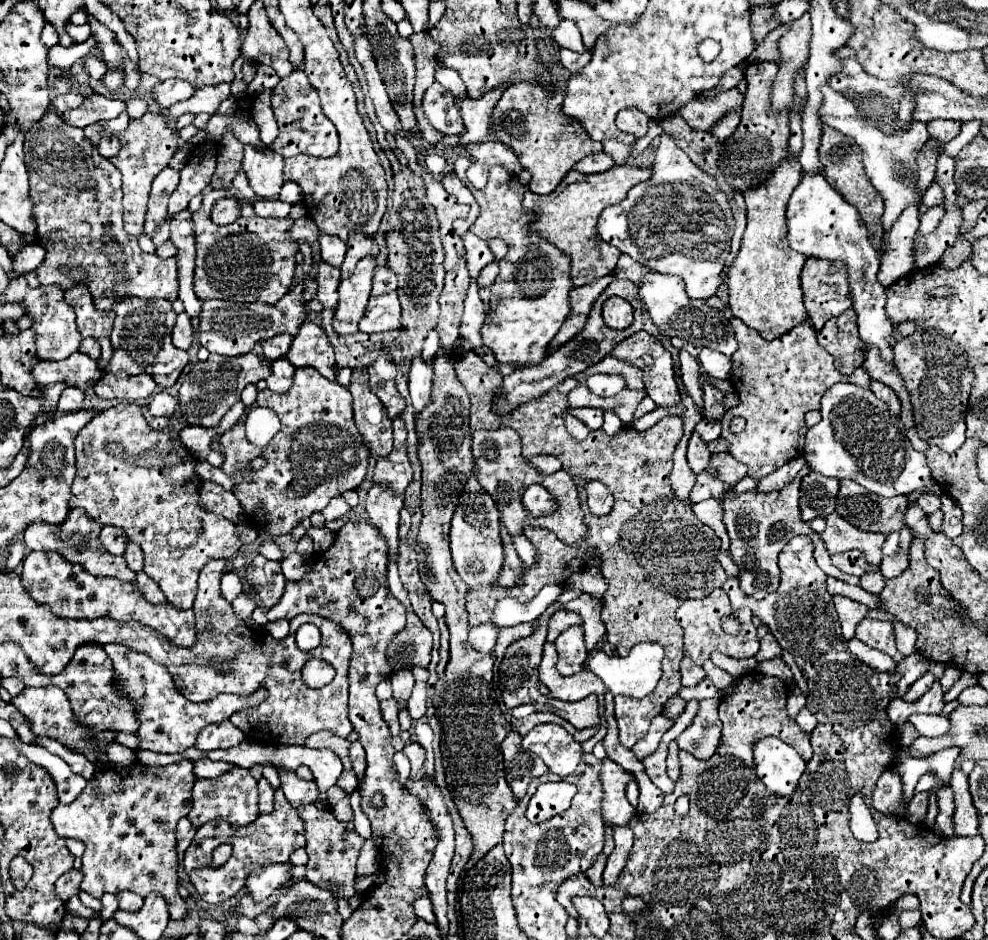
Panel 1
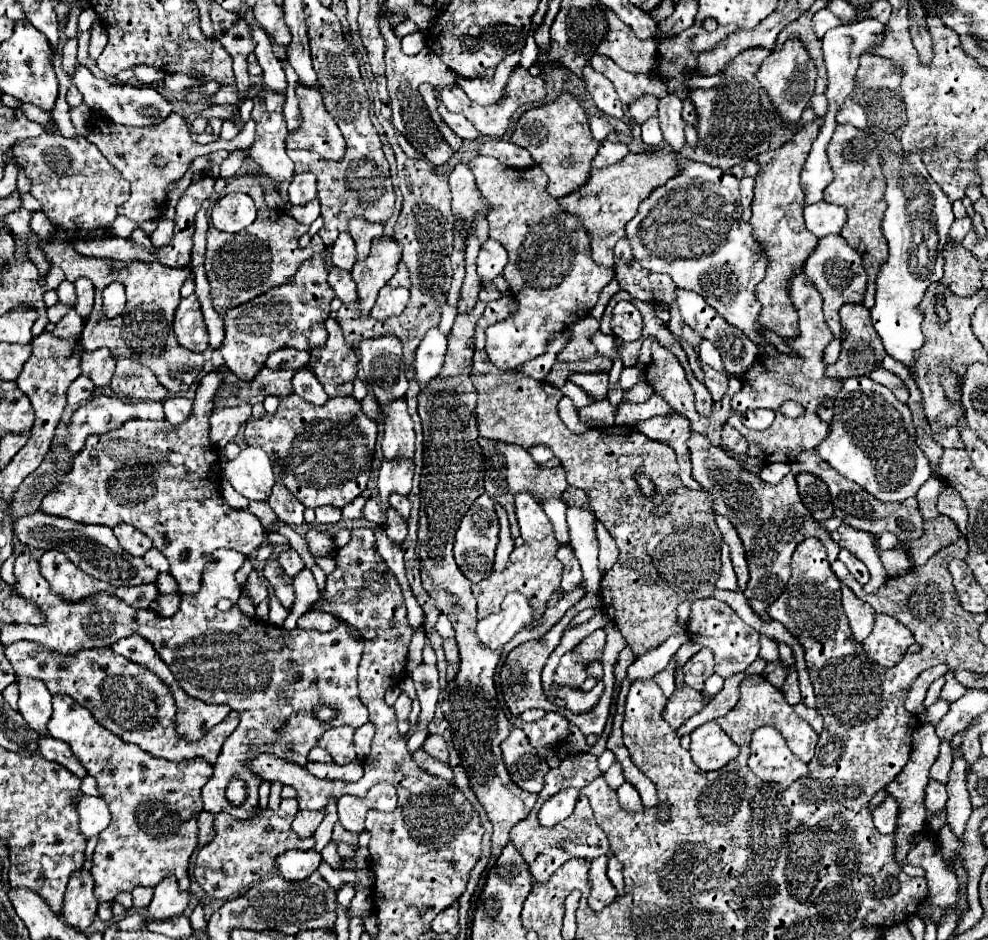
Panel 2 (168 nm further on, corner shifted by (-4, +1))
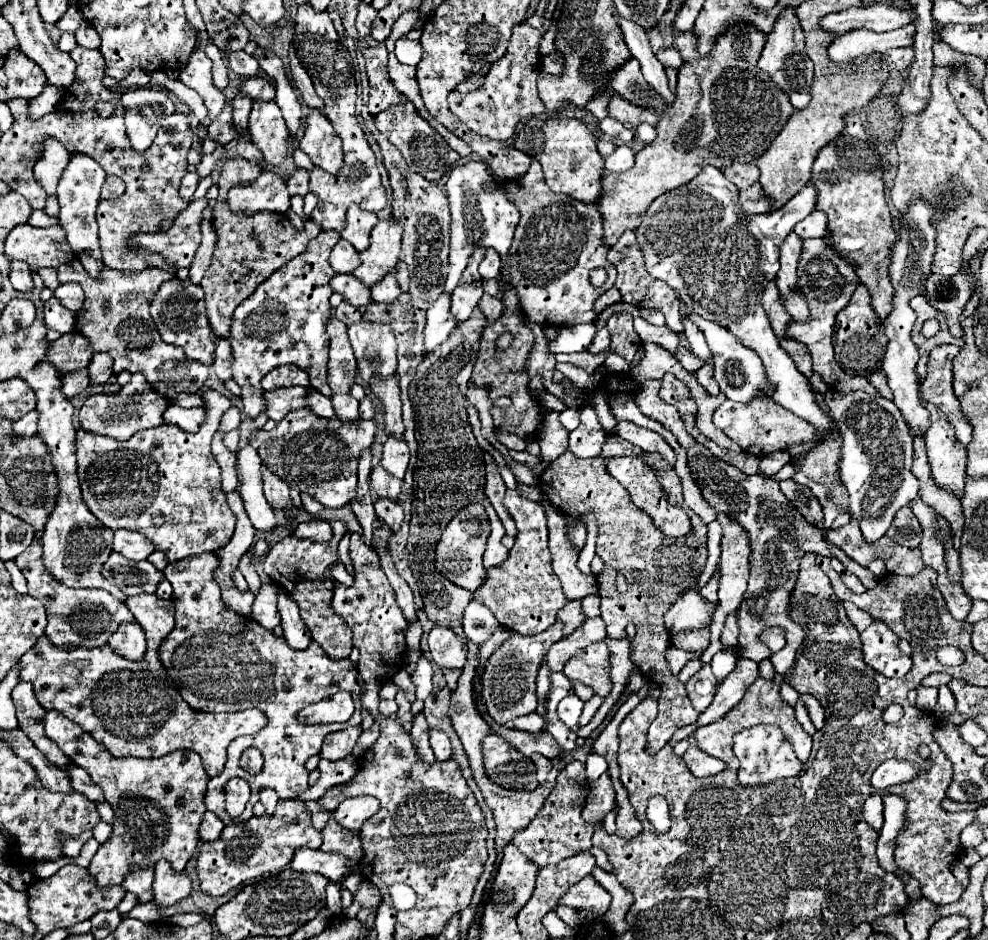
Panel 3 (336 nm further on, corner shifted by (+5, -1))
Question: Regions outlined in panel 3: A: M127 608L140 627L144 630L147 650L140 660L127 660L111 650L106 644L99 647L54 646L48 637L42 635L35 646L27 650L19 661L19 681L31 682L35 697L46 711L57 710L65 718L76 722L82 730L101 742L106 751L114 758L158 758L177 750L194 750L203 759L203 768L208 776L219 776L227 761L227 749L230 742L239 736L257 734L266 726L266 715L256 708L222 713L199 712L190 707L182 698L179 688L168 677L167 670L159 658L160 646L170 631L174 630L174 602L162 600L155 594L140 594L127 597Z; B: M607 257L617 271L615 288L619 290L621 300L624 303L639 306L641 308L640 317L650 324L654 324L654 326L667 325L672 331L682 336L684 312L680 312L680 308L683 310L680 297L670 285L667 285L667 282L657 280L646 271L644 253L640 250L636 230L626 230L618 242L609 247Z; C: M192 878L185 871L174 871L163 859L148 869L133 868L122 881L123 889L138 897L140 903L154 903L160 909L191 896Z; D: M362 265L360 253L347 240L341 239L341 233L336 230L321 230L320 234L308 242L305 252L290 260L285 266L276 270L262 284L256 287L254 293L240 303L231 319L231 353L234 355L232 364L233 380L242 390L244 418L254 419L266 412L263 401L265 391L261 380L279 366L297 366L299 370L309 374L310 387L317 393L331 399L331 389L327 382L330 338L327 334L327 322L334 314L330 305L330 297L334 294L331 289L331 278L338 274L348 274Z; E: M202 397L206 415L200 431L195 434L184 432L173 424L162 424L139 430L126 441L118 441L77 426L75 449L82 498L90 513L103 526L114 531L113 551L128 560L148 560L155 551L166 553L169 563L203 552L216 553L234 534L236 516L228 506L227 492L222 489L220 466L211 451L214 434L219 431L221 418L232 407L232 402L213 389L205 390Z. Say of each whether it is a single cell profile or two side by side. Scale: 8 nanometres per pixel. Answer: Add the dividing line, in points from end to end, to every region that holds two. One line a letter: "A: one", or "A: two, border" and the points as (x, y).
A: one
B: two, border (641, 309), (643, 307), (657, 309), (663, 315), (665, 324)
C: two, border (153, 867), (152, 884), (153, 901)
D: two, border (340, 238), (330, 250), (328, 257), (329, 265), (335, 272)
E: two, border (114, 531), (120, 528), (139, 531), (154, 545), (155, 550)

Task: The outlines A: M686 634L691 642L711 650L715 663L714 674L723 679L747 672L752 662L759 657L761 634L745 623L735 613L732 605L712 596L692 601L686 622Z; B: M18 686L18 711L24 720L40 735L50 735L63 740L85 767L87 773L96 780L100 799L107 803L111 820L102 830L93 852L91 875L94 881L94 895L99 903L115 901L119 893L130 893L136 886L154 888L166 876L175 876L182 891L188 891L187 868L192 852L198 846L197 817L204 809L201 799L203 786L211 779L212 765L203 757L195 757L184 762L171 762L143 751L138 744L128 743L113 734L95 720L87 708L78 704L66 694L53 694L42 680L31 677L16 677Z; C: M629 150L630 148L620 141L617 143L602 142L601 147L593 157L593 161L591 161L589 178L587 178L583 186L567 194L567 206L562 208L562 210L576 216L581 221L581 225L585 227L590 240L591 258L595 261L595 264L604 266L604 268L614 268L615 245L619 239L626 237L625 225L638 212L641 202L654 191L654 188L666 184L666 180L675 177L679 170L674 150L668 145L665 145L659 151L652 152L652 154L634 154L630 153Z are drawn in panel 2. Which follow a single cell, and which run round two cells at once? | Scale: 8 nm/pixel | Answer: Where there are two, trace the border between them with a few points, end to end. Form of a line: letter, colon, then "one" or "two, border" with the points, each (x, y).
A: one
B: two, border (53, 694), (51, 696), (51, 713), (46, 722), (48, 734)
C: two, border (629, 153), (610, 165), (591, 167)

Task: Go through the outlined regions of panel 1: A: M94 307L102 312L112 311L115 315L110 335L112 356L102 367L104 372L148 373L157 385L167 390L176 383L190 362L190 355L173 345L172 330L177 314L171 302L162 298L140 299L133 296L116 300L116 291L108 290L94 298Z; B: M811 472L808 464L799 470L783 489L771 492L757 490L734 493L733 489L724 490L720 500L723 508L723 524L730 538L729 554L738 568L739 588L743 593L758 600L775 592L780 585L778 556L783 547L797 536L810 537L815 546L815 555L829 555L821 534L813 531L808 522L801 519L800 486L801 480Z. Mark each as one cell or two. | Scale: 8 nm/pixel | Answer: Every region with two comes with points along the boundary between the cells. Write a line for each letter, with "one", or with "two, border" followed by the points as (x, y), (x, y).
A: one
B: one

